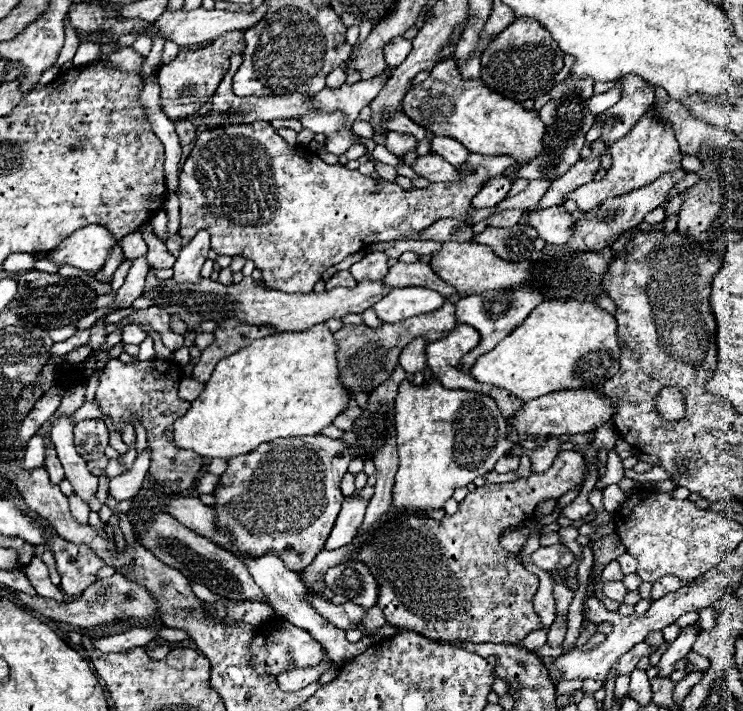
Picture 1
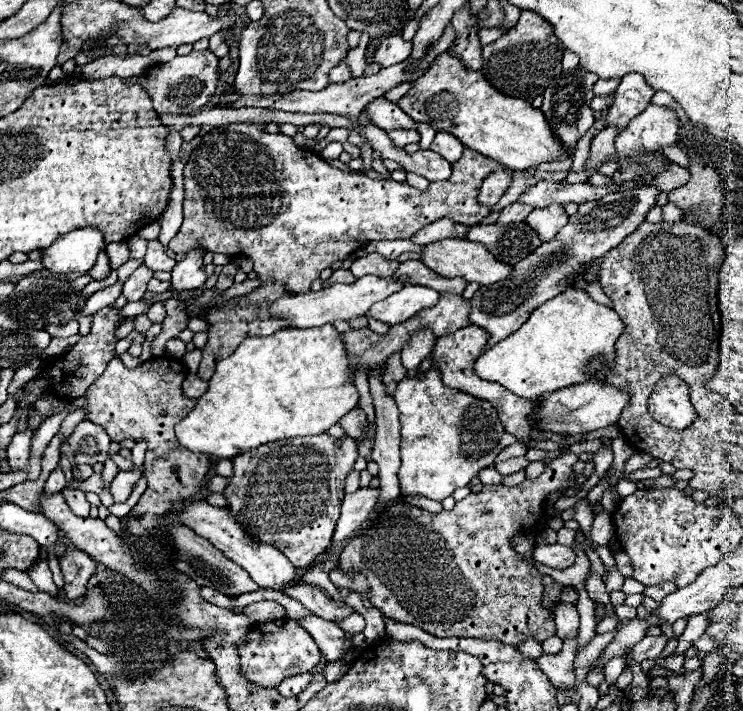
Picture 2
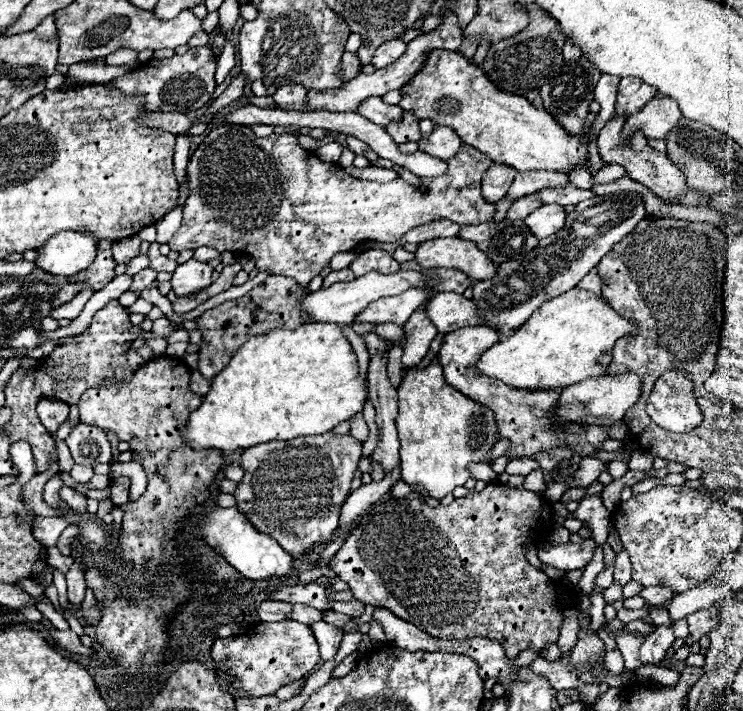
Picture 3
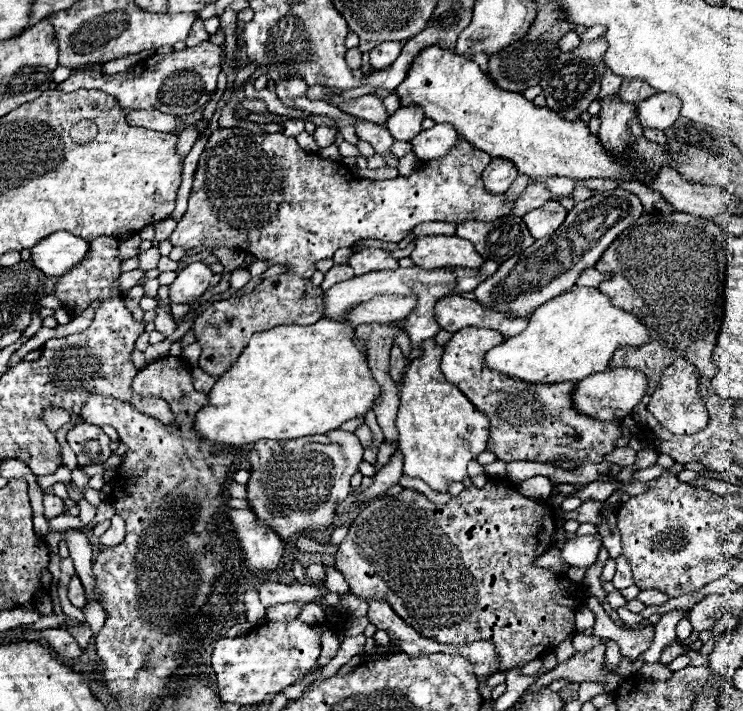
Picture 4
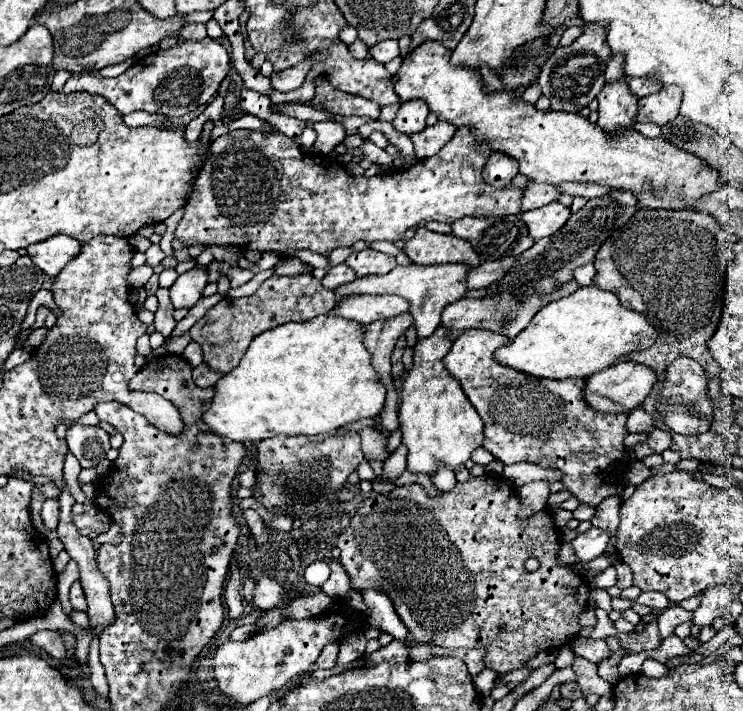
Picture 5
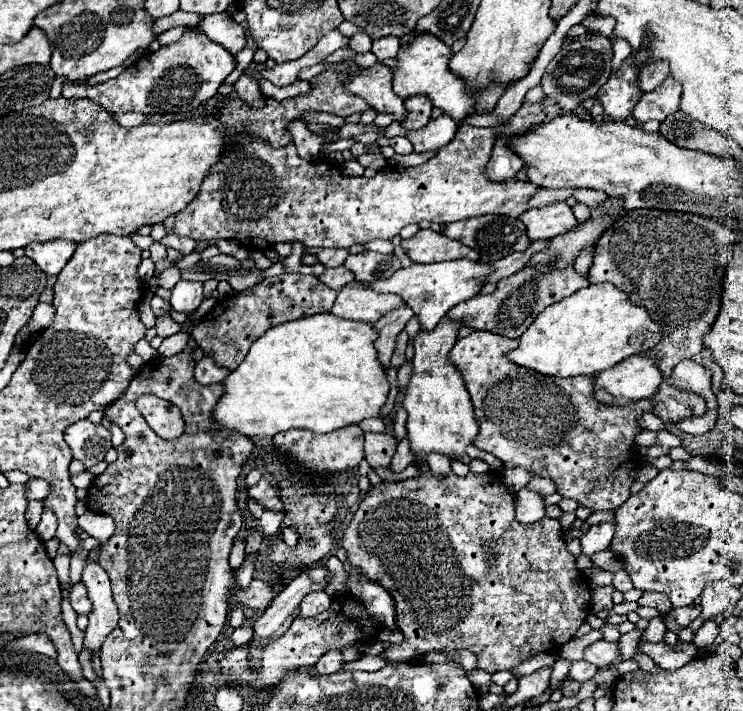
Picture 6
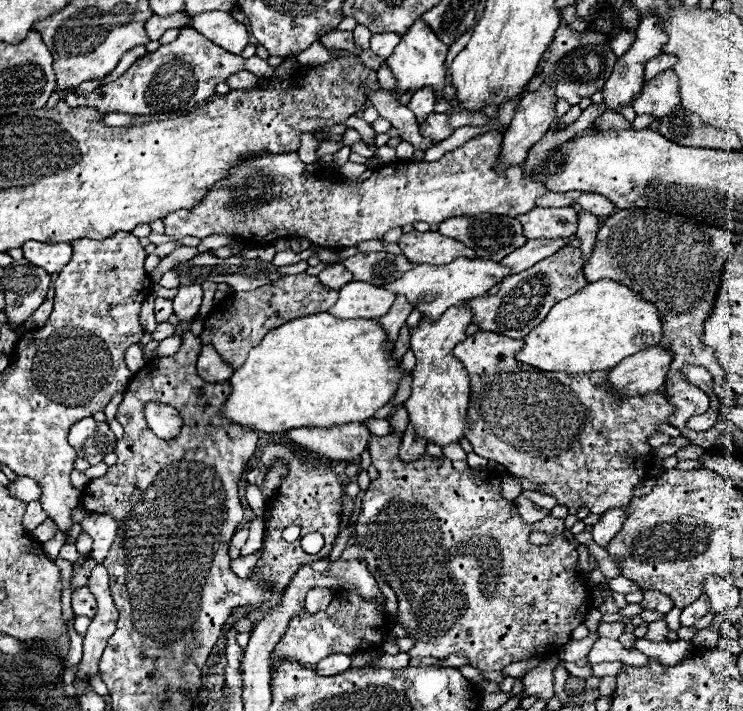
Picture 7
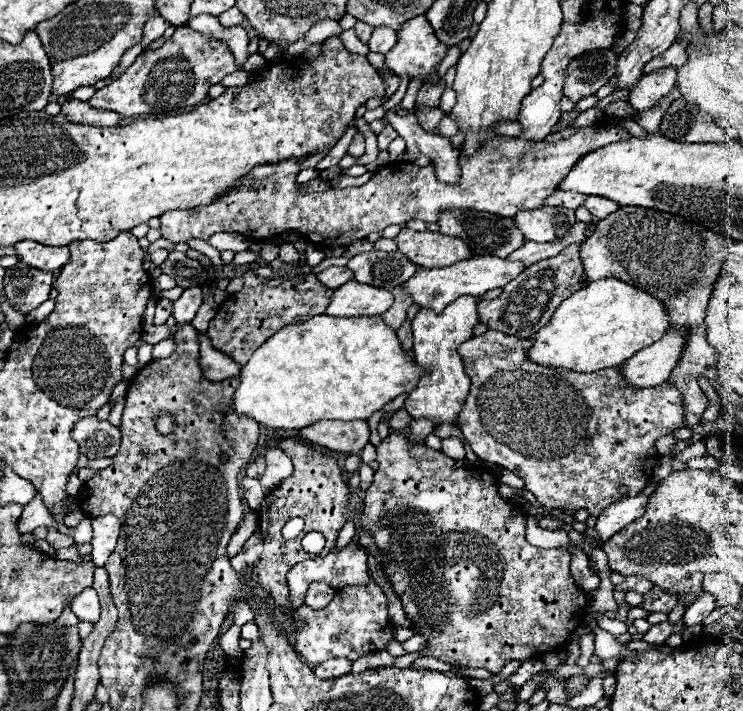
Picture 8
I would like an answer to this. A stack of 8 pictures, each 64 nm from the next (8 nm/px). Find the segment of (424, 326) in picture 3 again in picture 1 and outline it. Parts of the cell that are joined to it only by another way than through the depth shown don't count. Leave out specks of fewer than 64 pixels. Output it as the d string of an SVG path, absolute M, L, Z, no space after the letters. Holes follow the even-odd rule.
M416 338L400 354L400 366L406 370L406 374L420 374L424 370L424 366L426 366L426 356L424 356L426 344L428 342L424 338Z

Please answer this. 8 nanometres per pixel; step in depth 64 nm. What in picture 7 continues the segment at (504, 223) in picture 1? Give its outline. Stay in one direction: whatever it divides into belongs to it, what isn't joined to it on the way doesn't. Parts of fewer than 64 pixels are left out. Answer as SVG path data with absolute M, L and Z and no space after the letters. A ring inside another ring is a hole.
M546 192L544 196L540 196L536 200L536 206L556 206L556 208L562 208L562 206L572 206L572 202L576 202L580 196L580 192Z

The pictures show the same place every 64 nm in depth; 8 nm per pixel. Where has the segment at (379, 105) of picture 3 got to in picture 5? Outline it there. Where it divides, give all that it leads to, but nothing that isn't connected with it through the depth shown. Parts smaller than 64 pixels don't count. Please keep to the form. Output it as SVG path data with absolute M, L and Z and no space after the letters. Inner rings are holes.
M316 78L316 96L306 102L310 104L324 104L330 112L342 114L342 116L368 116L370 120L378 120L380 116L380 106L368 98L356 98L352 94L346 94L334 86L330 86L330 82L326 82L324 78Z

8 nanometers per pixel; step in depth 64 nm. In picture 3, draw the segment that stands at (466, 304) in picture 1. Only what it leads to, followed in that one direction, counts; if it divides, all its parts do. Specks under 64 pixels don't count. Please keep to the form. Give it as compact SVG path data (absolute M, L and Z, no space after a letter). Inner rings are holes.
M636 192L604 194L576 204L574 212L566 216L564 228L560 228L554 236L540 240L540 244L532 248L532 252L520 256L520 260L500 264L500 272L492 280L484 280L474 286L472 300L476 302L480 318L488 328L494 328L500 338L512 334L512 330L520 328L520 324L524 324L536 308L540 308L540 304L578 286L578 282L602 260L602 256L628 232L632 232L644 216L644 200Z

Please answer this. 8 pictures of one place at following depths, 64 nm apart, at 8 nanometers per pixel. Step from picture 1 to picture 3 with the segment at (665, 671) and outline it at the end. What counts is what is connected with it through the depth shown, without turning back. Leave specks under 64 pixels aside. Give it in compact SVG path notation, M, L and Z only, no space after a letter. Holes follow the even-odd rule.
M712 606L706 610L700 610L696 614L690 614L688 618L688 636L686 646L692 646L696 640L700 640L704 634L708 634L720 620L720 606Z

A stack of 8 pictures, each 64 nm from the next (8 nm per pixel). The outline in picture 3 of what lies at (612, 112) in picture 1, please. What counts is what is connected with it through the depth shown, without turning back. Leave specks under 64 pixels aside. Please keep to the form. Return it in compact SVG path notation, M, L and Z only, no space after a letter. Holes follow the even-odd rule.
M626 76L620 80L618 96L616 96L616 116L632 116L644 108L648 100L656 96L656 88L644 84L636 76Z

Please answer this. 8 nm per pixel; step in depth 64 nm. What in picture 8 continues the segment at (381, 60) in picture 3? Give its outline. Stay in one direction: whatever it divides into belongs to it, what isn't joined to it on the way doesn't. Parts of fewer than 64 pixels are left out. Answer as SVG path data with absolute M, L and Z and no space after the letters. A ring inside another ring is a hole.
M376 28L372 32L372 38L370 38L368 46L370 46L370 52L388 54L396 46L396 30L392 30L392 28Z

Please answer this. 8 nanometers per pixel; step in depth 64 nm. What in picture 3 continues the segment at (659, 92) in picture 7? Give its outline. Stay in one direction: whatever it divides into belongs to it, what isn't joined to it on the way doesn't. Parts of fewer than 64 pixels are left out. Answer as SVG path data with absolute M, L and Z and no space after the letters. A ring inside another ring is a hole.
M654 98L638 114L630 116L622 128L622 138L630 144L634 132L642 132L646 140L666 140L668 132L676 128L680 120L680 108L672 98Z

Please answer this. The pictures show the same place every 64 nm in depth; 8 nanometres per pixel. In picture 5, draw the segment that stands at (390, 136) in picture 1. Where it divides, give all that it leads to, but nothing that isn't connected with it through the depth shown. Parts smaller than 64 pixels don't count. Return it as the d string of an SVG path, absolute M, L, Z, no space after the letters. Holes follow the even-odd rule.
M410 100L400 106L396 118L392 120L392 126L396 132L410 136L426 126L426 118L428 118L428 104L424 104L424 100Z

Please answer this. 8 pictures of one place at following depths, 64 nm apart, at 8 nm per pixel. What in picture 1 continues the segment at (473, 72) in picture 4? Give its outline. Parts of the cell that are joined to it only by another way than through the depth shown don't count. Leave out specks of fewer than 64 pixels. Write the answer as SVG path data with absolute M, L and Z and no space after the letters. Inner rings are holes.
M450 58L444 60L444 64L436 64L428 80L408 90L402 100L402 112L434 136L454 138L474 154L510 154L516 162L530 162L542 152L546 128L538 118L538 112L528 112L522 104L504 100L500 94L488 90L482 80L462 80L460 70Z

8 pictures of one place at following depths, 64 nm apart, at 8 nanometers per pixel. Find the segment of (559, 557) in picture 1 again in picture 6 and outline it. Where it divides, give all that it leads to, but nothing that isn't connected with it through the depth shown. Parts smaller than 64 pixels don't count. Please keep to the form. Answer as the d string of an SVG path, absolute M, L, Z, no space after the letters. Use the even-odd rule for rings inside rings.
M604 522L598 526L592 526L582 538L580 538L580 548L584 556L594 556L596 552L608 550L610 548L610 540L614 536L614 522Z

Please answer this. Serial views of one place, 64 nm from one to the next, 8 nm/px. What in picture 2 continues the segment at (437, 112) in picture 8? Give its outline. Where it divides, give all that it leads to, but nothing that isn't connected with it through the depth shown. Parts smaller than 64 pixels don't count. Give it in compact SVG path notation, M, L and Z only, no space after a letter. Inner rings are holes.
M438 132L434 142L430 144L430 150L438 152L448 162L456 162L456 160L460 160L460 156L464 152L464 146L460 144L460 140L450 136L448 132Z

